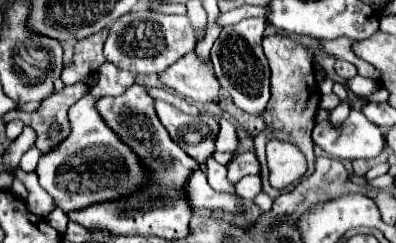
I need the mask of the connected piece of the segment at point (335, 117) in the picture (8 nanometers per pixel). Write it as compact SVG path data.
M348 100L341 101L341 103L331 112L331 120L333 120L333 124L339 124L339 122L343 122L345 118L349 116L351 111L351 106Z

